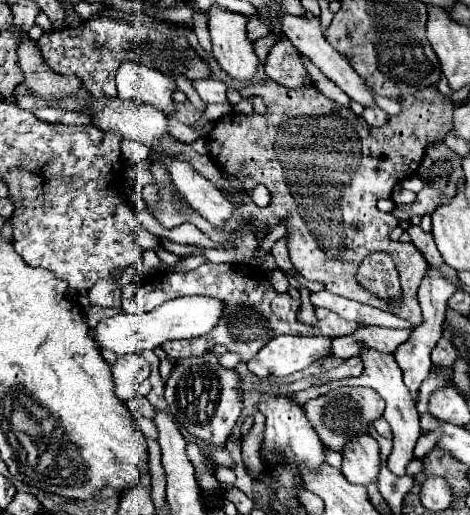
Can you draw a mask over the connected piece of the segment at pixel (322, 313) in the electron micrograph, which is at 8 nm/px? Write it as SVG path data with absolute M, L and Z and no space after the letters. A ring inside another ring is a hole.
M204 262L192 272L164 272L162 276L154 278L148 284L142 284L136 292L134 302L142 310L154 310L156 306L164 304L166 300L174 300L180 296L210 296L222 302L222 316L216 324L216 328L200 338L190 338L190 340L174 340L174 342L164 342L162 350L170 356L170 360L180 360L188 356L202 356L208 350L212 350L216 344L222 344L228 348L228 352L234 352L240 356L242 362L248 362L260 348L264 348L272 338L282 336L282 334L292 334L292 336L326 336L326 338L338 338L354 332L360 324L348 322L340 318L338 314L320 308L316 312L318 316L318 326L306 326L302 324L296 314L300 310L300 300L294 300L290 294L278 294L268 280L268 274L264 274L258 268L252 268L248 264L236 266L236 264L214 264L214 262Z

